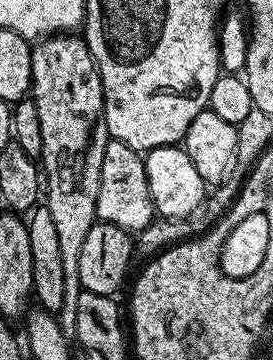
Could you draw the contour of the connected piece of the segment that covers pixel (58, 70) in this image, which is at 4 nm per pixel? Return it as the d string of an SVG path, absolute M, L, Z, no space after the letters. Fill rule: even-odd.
M79 35L41 39L31 54L32 101L38 111L41 157L46 181L44 206L53 217L65 269L65 299L58 312L62 334L72 344L77 338L79 258L86 236L96 222L105 144L110 141L103 122L104 89L95 55Z

